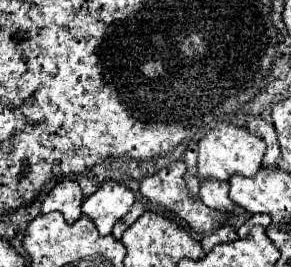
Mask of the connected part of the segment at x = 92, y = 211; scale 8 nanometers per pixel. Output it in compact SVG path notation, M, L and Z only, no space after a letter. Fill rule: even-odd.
M106 181L96 193L84 199L82 213L92 219L98 233L104 237L110 235L112 227L132 209L134 201L136 199L128 187Z

